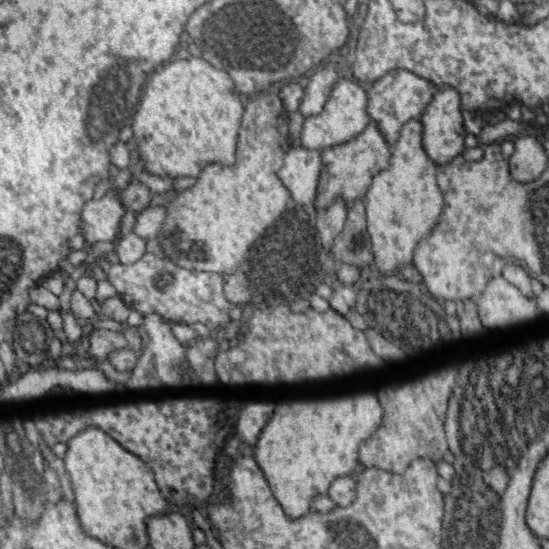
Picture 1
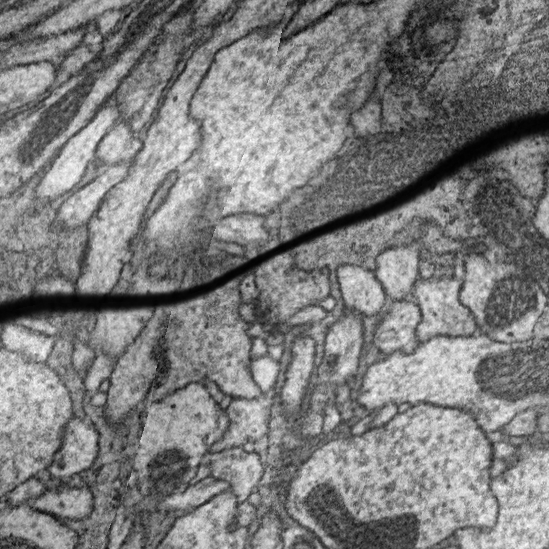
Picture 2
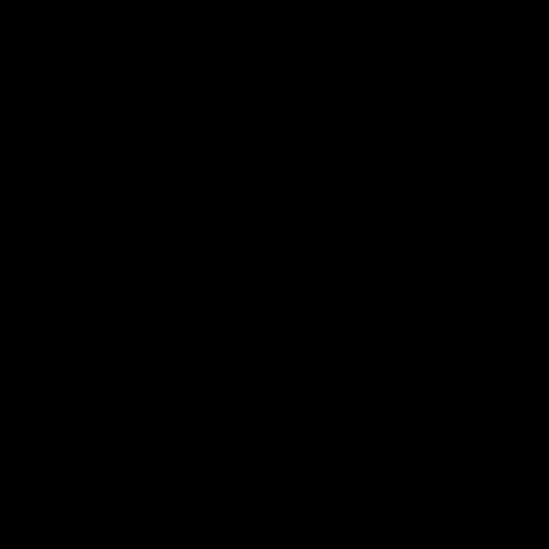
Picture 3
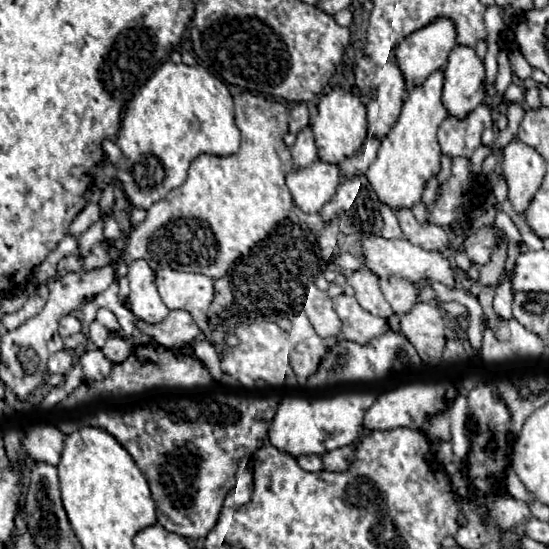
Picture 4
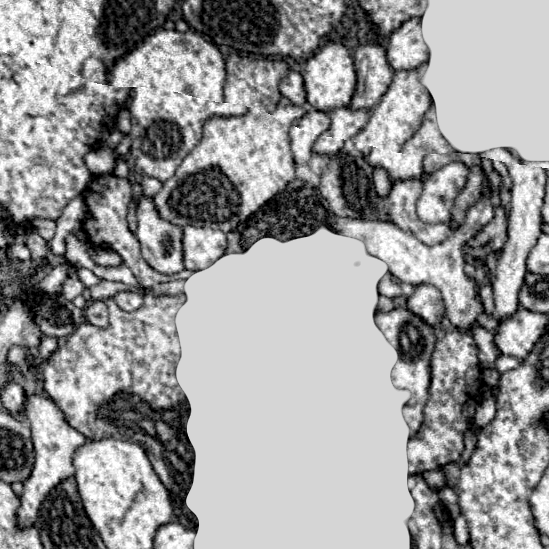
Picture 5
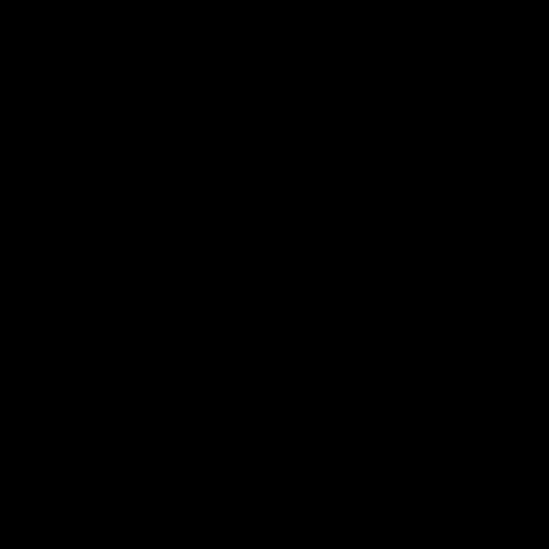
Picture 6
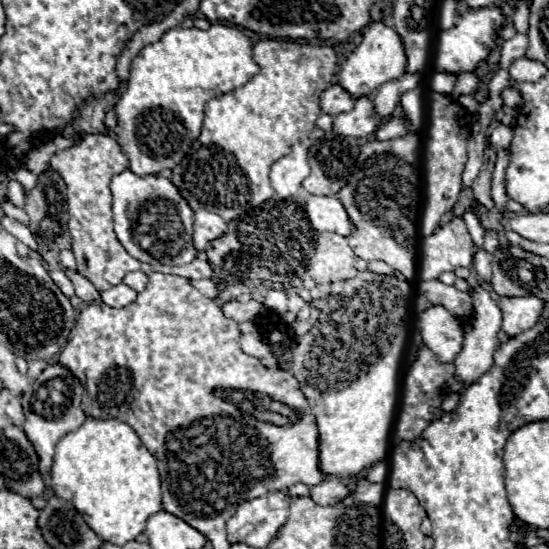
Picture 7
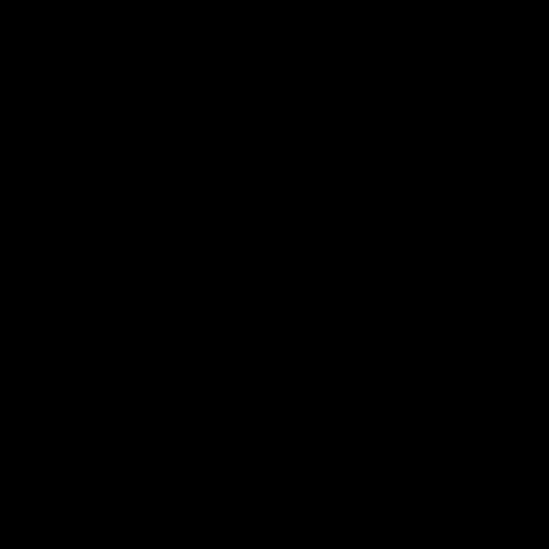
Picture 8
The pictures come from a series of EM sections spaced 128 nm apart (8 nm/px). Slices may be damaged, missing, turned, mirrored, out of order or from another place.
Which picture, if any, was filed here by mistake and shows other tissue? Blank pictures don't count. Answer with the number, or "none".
2

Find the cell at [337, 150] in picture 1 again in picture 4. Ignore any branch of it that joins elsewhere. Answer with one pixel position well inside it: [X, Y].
[384, 114]

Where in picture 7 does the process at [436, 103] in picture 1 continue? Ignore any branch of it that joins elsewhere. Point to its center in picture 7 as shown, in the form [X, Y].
[457, 51]

